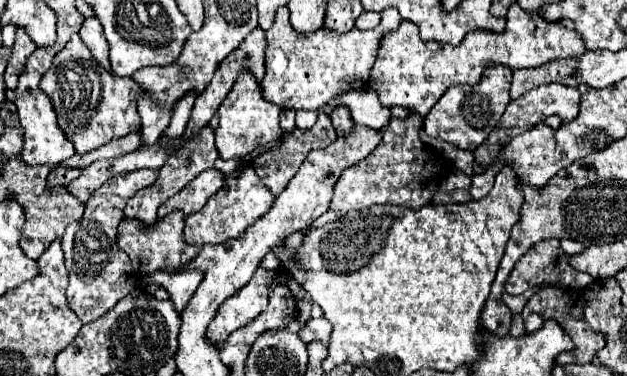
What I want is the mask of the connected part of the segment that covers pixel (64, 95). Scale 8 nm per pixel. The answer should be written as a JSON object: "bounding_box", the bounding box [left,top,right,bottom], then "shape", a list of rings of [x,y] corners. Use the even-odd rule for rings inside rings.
{"bounding_box":[40,33,144,153],"shape":[[[74,33],[68,45],[64,45],[64,49],[54,57],[50,71],[40,81],[40,89],[52,99],[58,123],[74,143],[76,153],[88,153],[110,139],[140,131],[136,105],[144,89],[132,77],[116,77],[106,71],[92,57],[84,41],[80,41],[78,33]]]}

